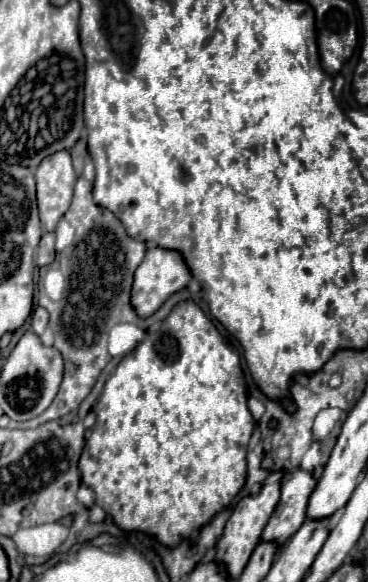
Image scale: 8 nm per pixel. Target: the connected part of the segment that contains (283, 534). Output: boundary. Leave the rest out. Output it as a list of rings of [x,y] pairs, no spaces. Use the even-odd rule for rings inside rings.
[[[297,467],[293,473],[287,473],[281,485],[283,497],[265,525],[261,539],[285,543],[285,539],[289,539],[307,519],[307,505],[315,485],[317,479],[313,471]]]

